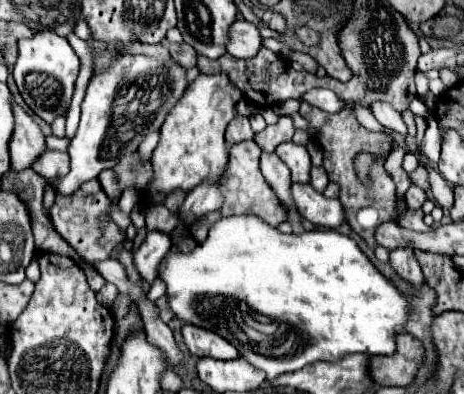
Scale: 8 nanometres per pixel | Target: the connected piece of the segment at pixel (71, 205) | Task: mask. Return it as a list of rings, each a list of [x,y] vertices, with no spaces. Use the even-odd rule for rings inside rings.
[[[98,178],[90,180],[88,184],[82,184],[82,188],[78,188],[78,192],[74,192],[74,196],[56,196],[52,208],[50,208],[50,218],[54,222],[54,228],[58,230],[58,234],[90,264],[108,260],[112,256],[112,252],[118,252],[118,260],[126,266],[126,272],[130,276],[132,282],[140,284],[140,274],[132,264],[132,252],[128,252],[124,248],[124,240],[126,234],[108,218],[108,208],[110,208],[112,200],[106,196],[106,192],[102,190]]]

